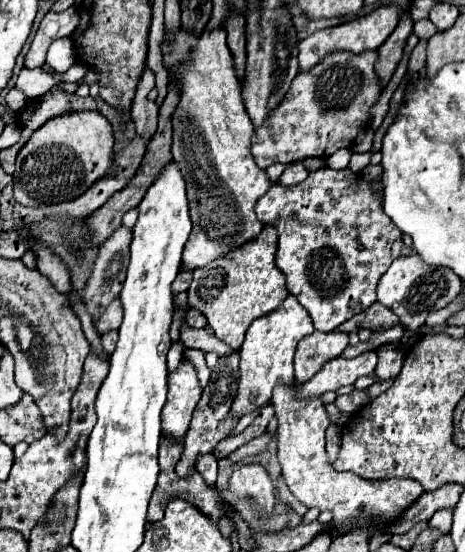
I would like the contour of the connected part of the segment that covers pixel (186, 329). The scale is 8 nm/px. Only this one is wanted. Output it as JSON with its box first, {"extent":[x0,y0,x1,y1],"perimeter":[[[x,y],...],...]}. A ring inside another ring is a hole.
{"extent":[182,324,230,354],"perimeter":[[[182,324],[182,342],[186,348],[194,348],[194,350],[201,350],[202,352],[216,352],[216,354],[226,354],[230,352],[230,348],[218,340],[214,334],[206,332],[204,329],[190,328],[188,324]]]}

